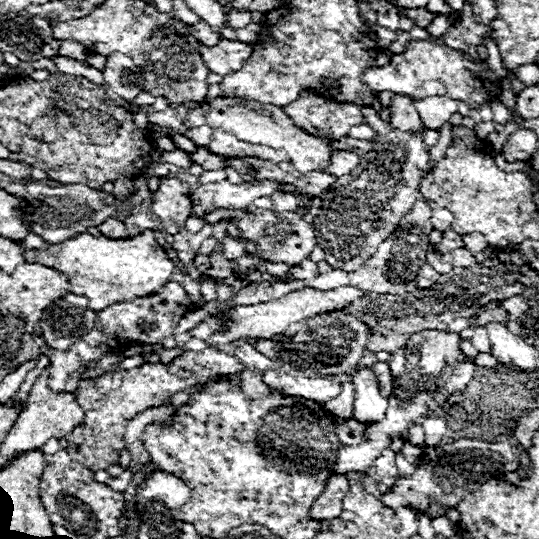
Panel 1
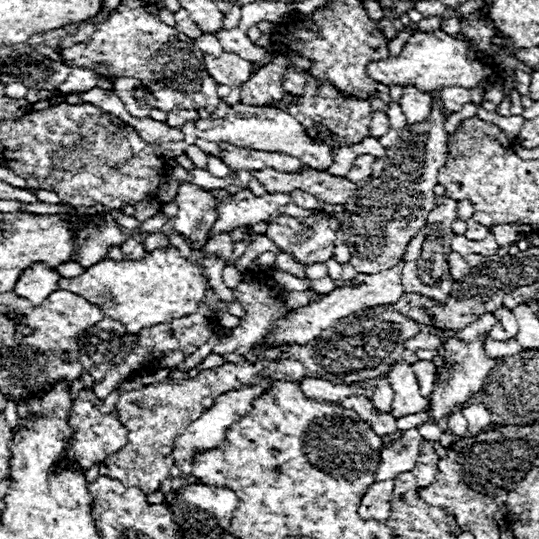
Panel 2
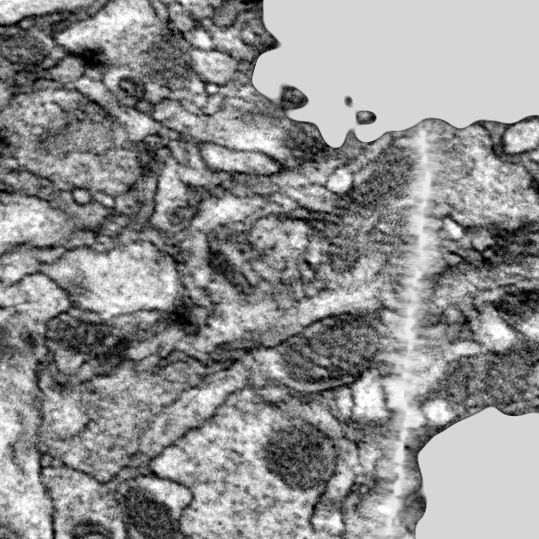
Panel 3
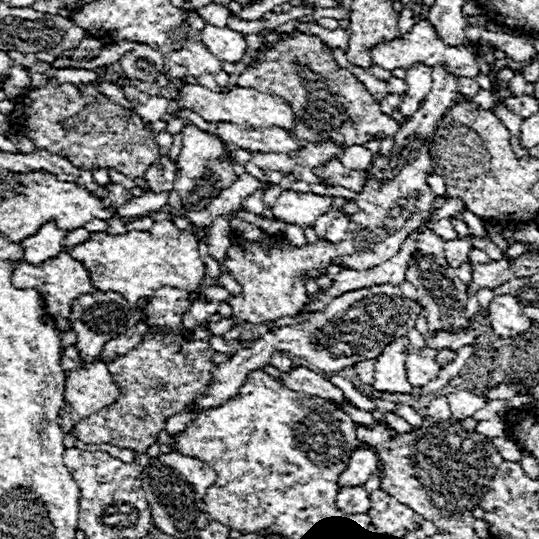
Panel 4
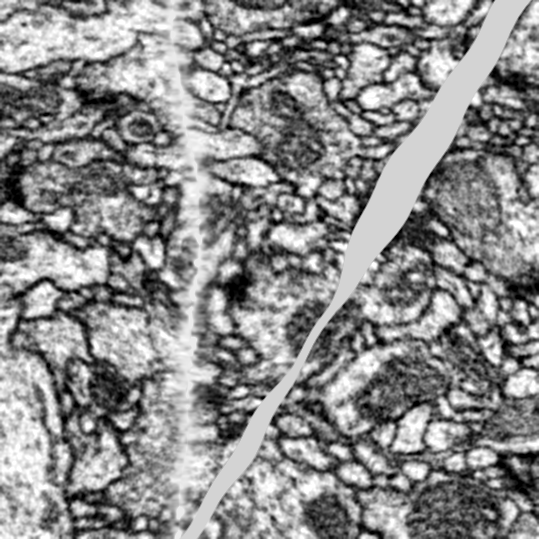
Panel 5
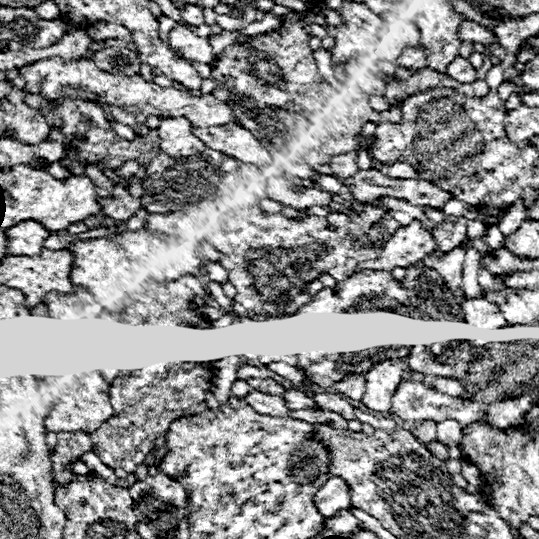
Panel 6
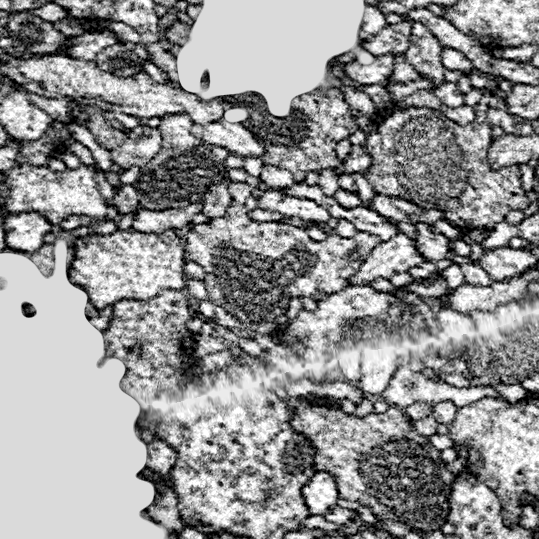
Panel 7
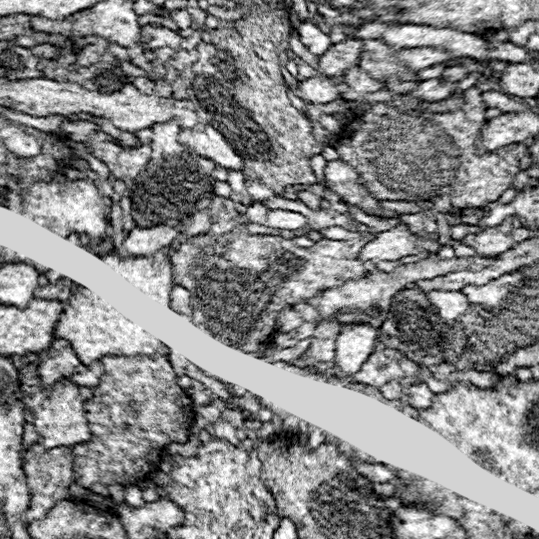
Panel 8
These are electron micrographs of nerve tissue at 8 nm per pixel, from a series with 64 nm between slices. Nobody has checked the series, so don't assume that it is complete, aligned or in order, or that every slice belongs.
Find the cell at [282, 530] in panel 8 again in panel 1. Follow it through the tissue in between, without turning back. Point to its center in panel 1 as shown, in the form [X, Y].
[431, 367]

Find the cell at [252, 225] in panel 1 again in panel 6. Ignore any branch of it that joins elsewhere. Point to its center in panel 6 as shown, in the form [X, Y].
[284, 192]

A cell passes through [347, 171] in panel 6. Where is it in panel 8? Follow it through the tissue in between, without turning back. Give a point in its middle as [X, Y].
[309, 199]

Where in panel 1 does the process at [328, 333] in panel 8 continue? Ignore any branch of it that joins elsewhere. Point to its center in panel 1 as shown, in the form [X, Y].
[342, 407]

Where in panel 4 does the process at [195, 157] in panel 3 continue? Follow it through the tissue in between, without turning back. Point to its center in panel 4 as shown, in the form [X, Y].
[194, 118]

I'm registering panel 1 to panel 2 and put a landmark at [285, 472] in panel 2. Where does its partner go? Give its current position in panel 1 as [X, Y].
[241, 464]

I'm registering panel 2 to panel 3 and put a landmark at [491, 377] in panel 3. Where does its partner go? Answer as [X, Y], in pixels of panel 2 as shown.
[527, 374]

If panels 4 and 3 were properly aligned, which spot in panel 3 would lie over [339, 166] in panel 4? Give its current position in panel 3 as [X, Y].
[320, 190]

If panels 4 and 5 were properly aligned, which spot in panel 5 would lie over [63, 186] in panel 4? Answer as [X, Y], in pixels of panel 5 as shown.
[54, 249]

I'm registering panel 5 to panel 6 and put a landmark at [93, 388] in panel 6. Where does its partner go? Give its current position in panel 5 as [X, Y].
[110, 436]

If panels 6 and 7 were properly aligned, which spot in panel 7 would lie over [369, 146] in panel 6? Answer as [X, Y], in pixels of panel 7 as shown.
[353, 159]

